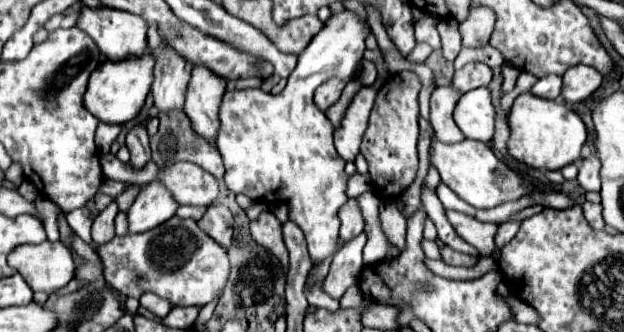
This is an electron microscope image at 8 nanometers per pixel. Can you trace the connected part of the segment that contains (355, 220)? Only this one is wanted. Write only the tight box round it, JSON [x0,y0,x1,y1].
[339,199,363,243]

